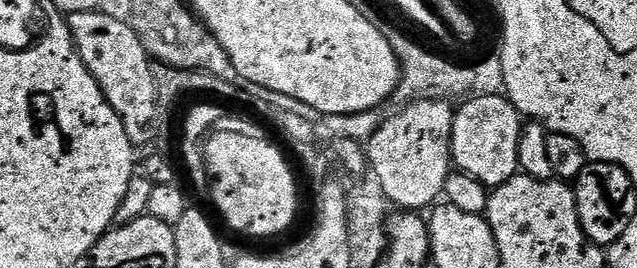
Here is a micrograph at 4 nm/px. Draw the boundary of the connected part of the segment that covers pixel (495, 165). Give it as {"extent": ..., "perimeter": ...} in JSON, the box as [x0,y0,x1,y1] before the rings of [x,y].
{"extent":[450,95,524,191],"perimeter":[[[505,95],[471,96],[457,106],[450,140],[452,165],[457,172],[472,175],[493,191],[519,176],[518,156],[524,118]]]}

